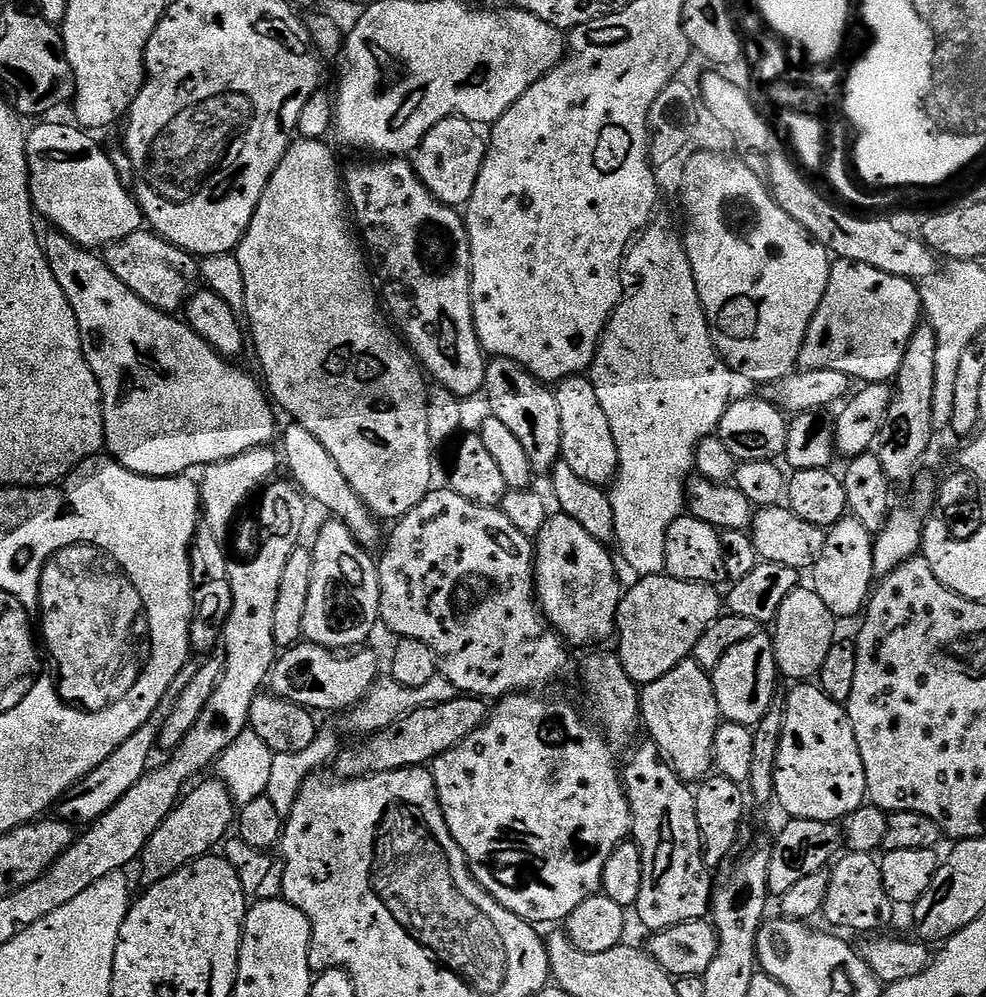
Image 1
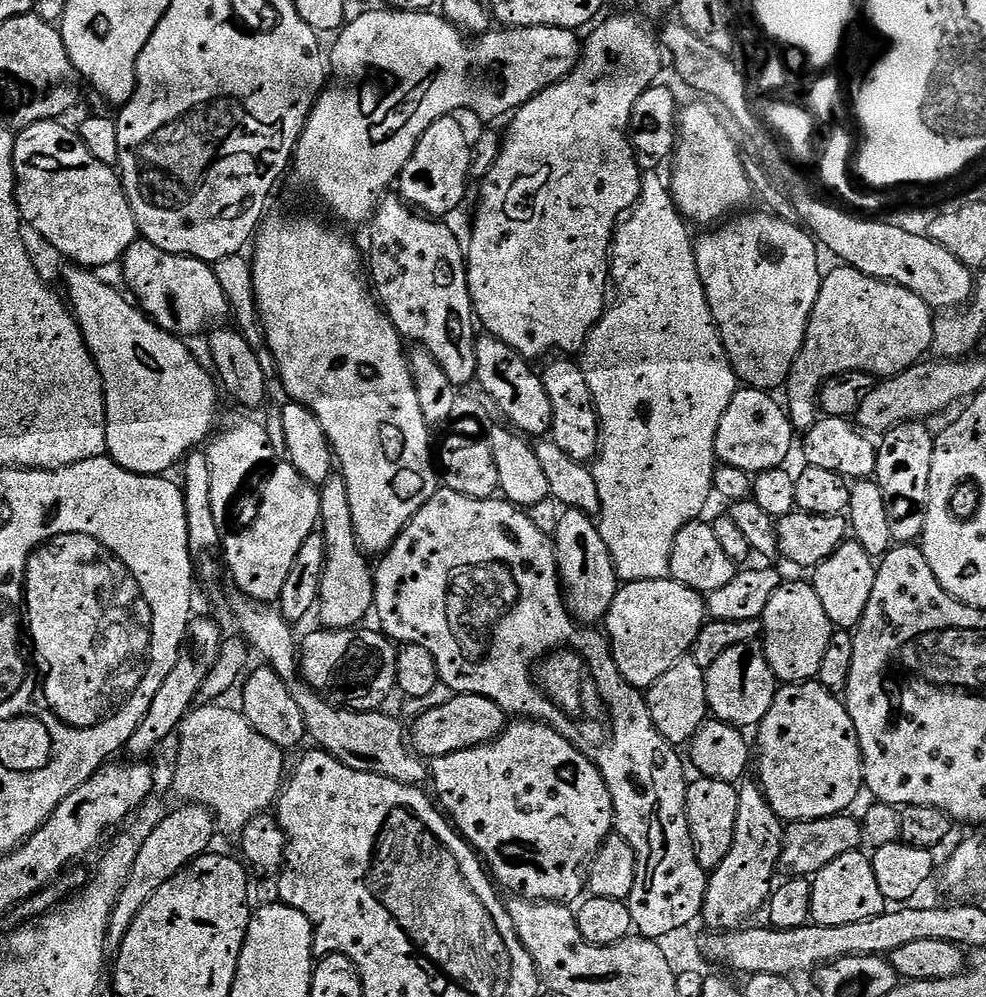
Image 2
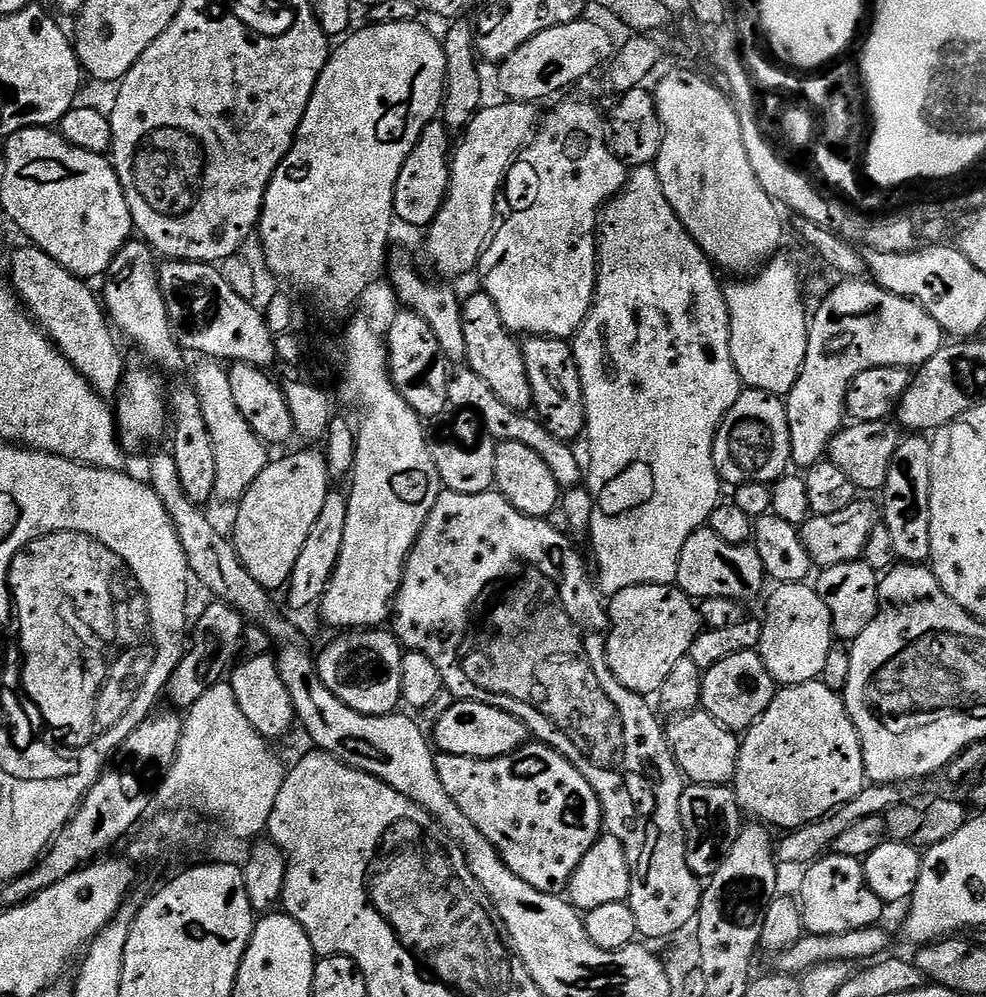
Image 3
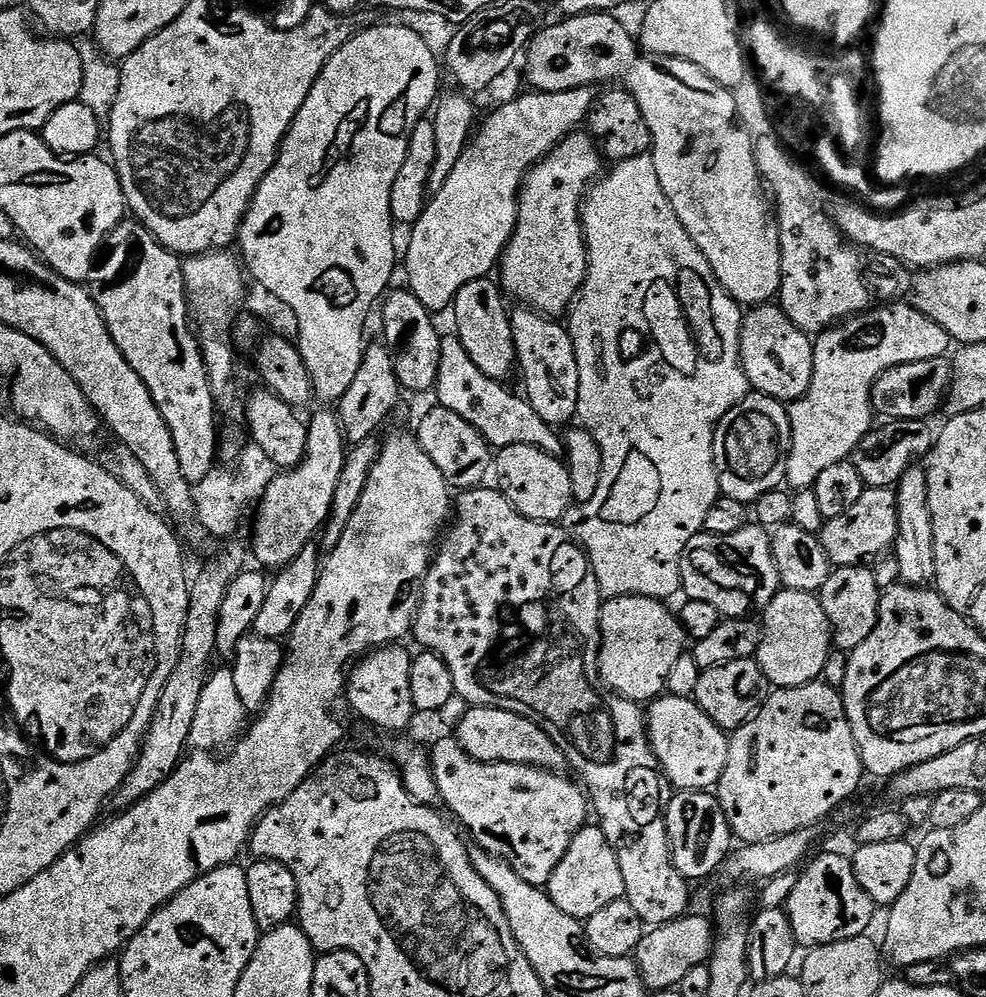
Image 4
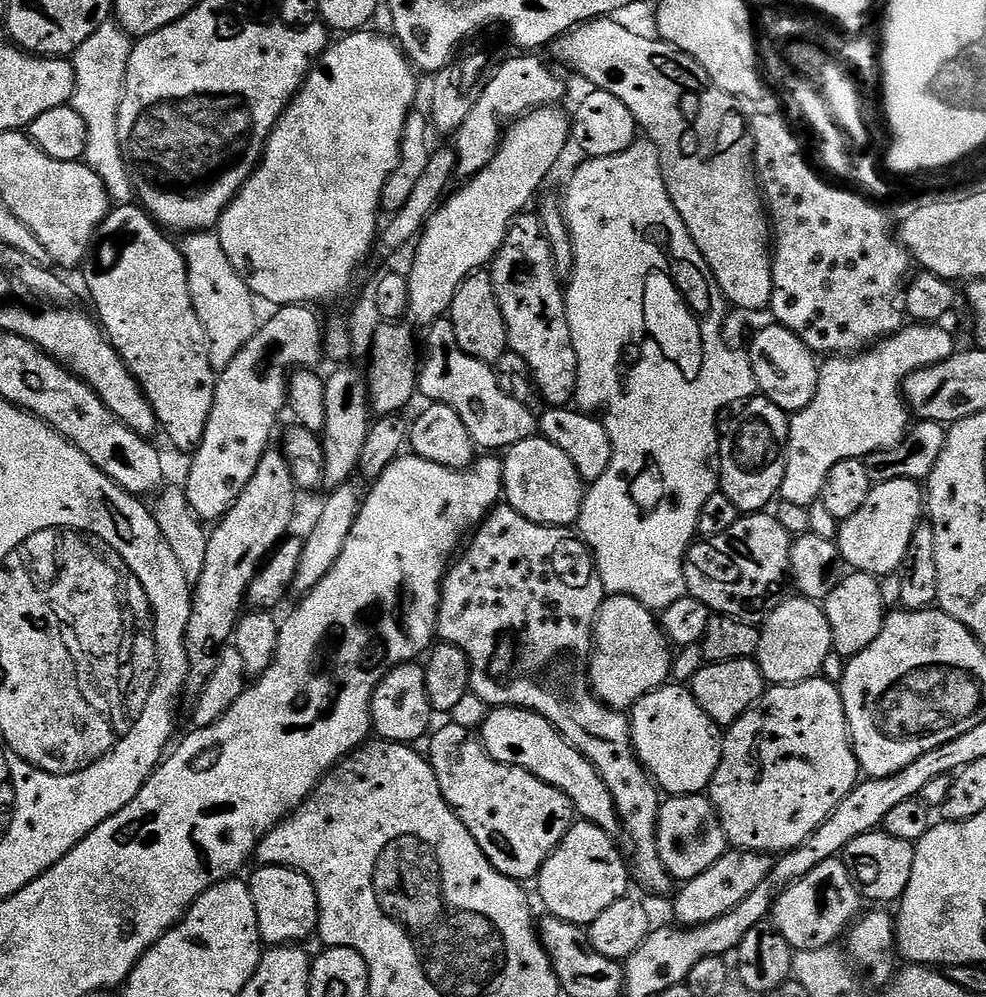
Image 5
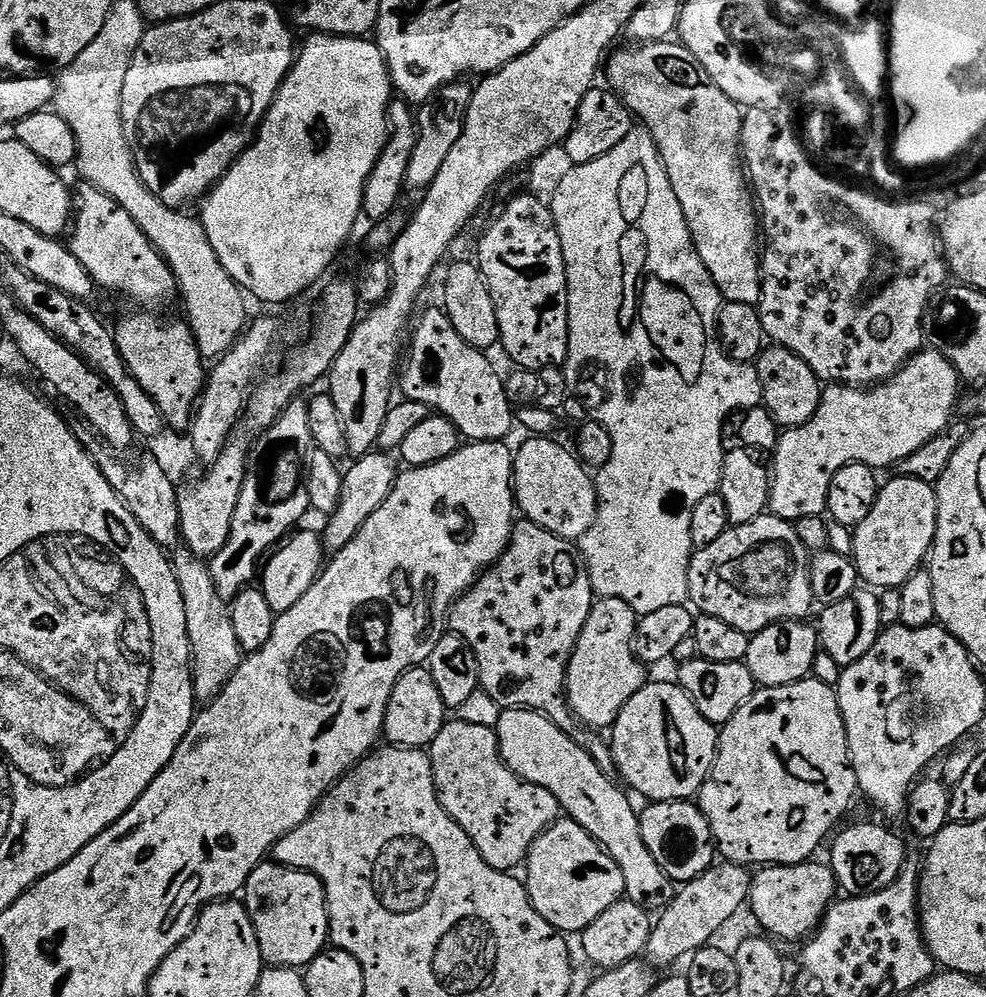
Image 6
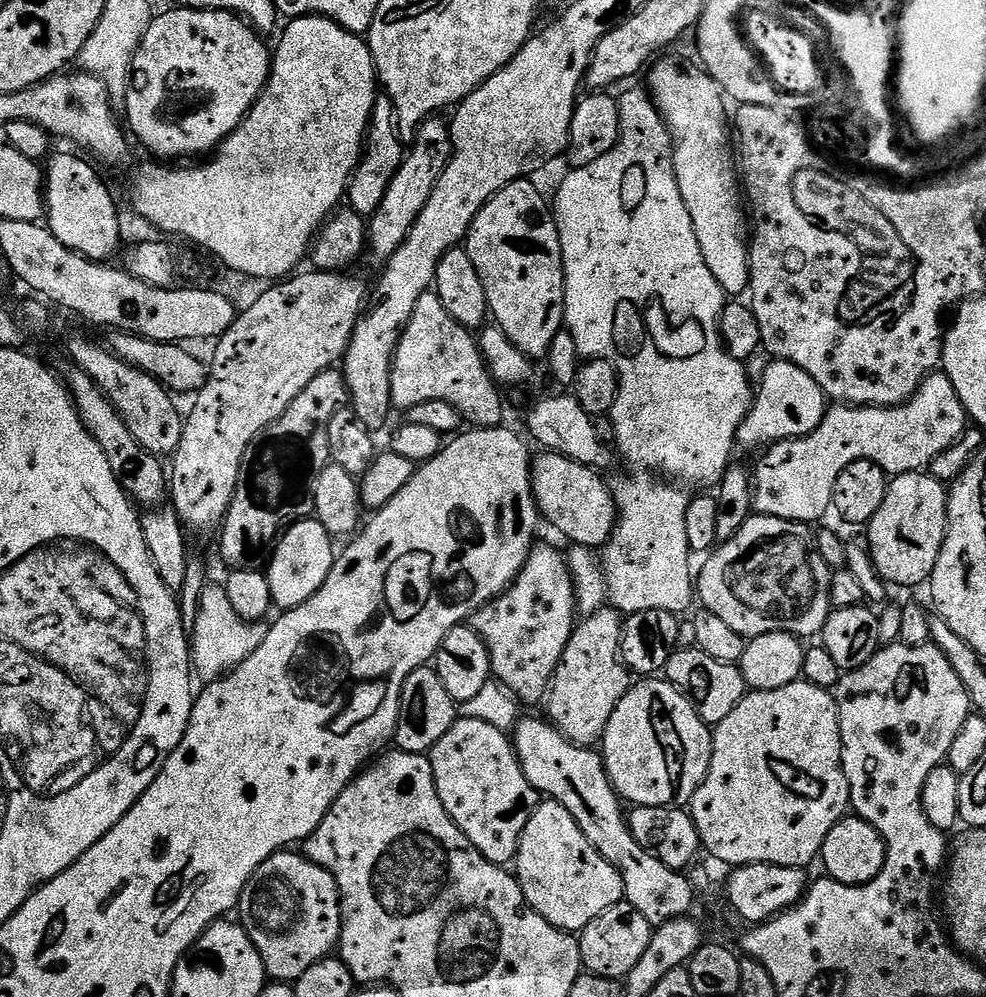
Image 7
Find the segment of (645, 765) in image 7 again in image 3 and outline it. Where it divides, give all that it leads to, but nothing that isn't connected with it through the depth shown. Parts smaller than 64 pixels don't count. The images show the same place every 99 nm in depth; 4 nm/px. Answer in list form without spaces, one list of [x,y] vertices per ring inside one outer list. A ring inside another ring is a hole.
[[[697,710],[680,714],[666,728],[668,745],[676,759],[676,765],[691,783],[731,785],[736,778],[740,740],[731,728],[724,728],[709,712]]]

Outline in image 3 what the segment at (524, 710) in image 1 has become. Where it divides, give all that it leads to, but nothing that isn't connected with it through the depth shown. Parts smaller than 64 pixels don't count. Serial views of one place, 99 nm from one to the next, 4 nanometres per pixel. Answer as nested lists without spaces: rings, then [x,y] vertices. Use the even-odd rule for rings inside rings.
[[[529,742],[516,752],[498,758],[479,760],[469,756],[455,756],[440,752],[436,758],[438,778],[446,786],[446,794],[458,802],[458,810],[486,834],[510,870],[530,882],[534,890],[560,894],[567,889],[574,870],[582,858],[602,835],[600,803],[586,778],[560,752],[548,744]]]

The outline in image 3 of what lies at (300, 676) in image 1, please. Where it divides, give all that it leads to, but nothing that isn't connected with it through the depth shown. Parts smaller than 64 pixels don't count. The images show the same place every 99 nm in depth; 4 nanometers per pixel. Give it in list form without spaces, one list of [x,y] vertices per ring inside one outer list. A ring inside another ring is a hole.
[[[348,630],[337,640],[332,640],[315,657],[316,673],[326,682],[326,690],[334,694],[350,710],[358,710],[367,716],[390,716],[401,707],[402,701],[402,658],[405,649],[388,630]]]

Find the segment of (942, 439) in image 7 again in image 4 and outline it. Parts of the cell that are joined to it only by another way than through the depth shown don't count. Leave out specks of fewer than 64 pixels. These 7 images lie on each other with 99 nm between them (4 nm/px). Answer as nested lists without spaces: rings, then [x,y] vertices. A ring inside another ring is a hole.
[[[885,303],[876,307],[850,316],[815,337],[810,390],[801,400],[791,401],[788,408],[792,427],[792,445],[786,462],[789,489],[811,489],[822,470],[849,459],[862,438],[872,431],[872,387],[883,372],[906,362],[938,358],[949,351],[946,330],[911,303]]]

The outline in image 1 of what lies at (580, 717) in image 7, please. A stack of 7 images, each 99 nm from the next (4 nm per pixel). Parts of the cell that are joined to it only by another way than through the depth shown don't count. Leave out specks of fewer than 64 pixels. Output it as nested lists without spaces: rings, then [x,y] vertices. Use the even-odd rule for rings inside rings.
[[[667,574],[659,576],[645,576],[635,581],[637,584],[632,589],[623,593],[620,608],[616,612],[616,632],[620,636],[620,649],[618,655],[626,674],[635,684],[643,686],[650,682],[658,682],[674,666],[689,659],[702,634],[722,614],[722,596],[715,587],[710,584],[698,582],[686,582]]]

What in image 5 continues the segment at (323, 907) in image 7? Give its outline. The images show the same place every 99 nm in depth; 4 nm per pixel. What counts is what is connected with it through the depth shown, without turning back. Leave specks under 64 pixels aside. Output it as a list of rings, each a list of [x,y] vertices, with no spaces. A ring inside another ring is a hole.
[[[276,864],[257,867],[250,879],[254,910],[258,914],[260,939],[268,946],[296,946],[308,935],[317,931],[320,915],[318,898],[310,878],[292,868],[280,868]]]

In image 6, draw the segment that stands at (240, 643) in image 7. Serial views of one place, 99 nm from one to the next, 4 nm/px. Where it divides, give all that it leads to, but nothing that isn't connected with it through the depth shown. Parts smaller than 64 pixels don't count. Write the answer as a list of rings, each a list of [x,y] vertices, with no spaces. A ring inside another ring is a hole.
[[[181,550],[174,556],[174,567],[178,586],[182,590],[182,602],[186,606],[186,630],[192,647],[192,685],[196,699],[207,702],[219,696],[238,670],[242,659],[242,649],[234,634],[231,615],[226,614],[226,602],[214,586],[209,565],[201,557]]]

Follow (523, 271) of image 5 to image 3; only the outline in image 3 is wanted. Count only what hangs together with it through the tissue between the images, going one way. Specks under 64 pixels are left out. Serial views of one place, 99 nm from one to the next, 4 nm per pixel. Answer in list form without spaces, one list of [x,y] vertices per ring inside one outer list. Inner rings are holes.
[[[530,336],[523,341],[522,347],[526,374],[530,374],[532,408],[540,423],[559,440],[576,442],[579,436],[581,439],[586,432],[586,406],[571,343],[552,336]]]

